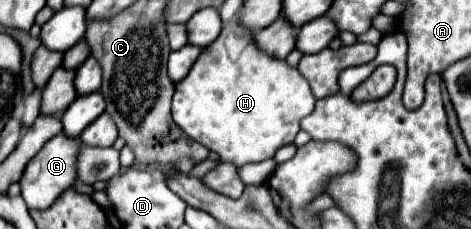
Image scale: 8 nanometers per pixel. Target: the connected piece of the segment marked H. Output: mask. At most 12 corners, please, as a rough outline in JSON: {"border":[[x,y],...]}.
{"border":[[239,19],[175,85],[173,121],[237,167],[291,145],[303,75]]}

